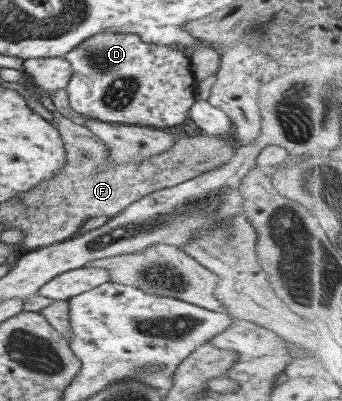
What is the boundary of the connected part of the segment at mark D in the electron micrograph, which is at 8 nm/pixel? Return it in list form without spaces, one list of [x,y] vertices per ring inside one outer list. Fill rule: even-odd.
[[[105,32],[105,34],[97,34],[91,36],[91,38],[87,38],[87,40],[81,42],[77,48],[73,48],[72,51],[67,52],[64,58],[70,63],[71,71],[73,71],[70,81],[66,86],[67,95],[69,95],[69,103],[71,103],[71,107],[73,107],[75,111],[81,113],[81,115],[90,120],[103,121],[110,124],[135,124],[165,129],[183,123],[185,118],[188,117],[188,112],[191,110],[193,103],[196,101],[195,85],[197,83],[195,83],[194,73],[190,68],[188,50],[183,47],[174,46],[173,44],[171,44],[171,46],[163,46],[163,44],[147,44],[147,42],[143,42],[137,34],[109,34],[109,32]]]

